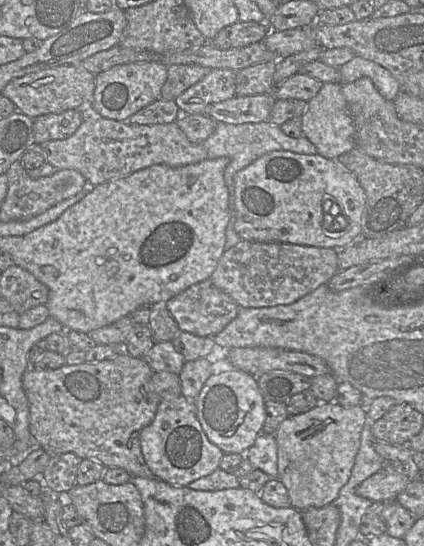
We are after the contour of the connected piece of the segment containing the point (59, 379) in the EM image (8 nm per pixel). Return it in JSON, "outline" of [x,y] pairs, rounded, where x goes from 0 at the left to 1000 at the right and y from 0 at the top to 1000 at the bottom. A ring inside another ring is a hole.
{"outline":[[[283,647],[271,654],[184,668],[151,668],[130,678],[71,672],[52,703],[68,740],[68,786],[80,813],[120,835],[172,830],[191,841],[217,841],[250,857],[288,857],[309,872],[366,875],[344,850],[330,813],[333,789],[354,778],[380,729],[358,714],[363,679],[335,658]]]}

